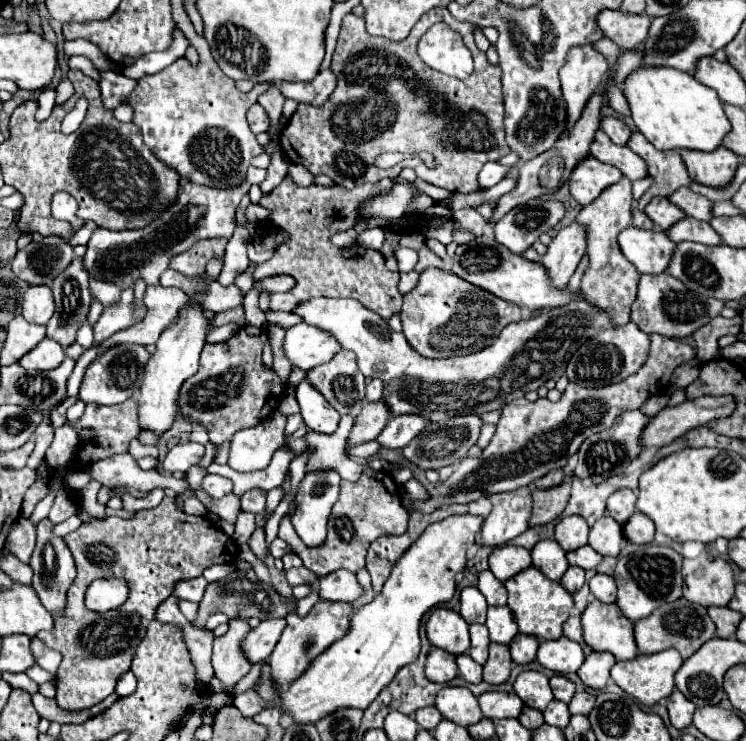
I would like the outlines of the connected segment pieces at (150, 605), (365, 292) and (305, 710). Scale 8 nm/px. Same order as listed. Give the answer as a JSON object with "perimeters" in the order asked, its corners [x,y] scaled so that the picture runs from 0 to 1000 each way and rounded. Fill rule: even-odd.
{"perimeters":[[[[220,669],[209,686],[188,688],[177,699],[145,696],[110,707],[102,718],[86,723],[86,731],[102,756],[105,777],[91,796],[86,829],[75,831],[72,848],[51,856],[51,861],[83,883],[83,896],[75,910],[75,947],[88,958],[121,955],[147,939],[158,912],[174,901],[182,872],[206,837],[212,815],[231,802],[233,788],[268,777],[284,761],[311,758],[306,745],[314,734],[308,723],[287,713],[273,696],[244,691],[228,669]],[[131,780],[166,780],[174,796],[172,810],[158,823],[147,823],[142,834],[113,818],[113,799]]],[[[381,240],[381,246],[367,254],[359,265],[351,265],[349,278],[365,283],[359,300],[362,305],[378,308],[389,313],[389,324],[373,332],[367,348],[351,354],[340,364],[340,375],[357,375],[370,370],[389,370],[397,375],[394,391],[383,397],[367,397],[362,402],[362,418],[383,418],[389,421],[402,405],[413,405],[421,399],[445,399],[445,402],[475,402],[485,408],[491,416],[509,424],[515,432],[523,432],[525,424],[536,421],[539,399],[534,394],[534,367],[523,367],[515,356],[515,345],[507,337],[493,337],[485,332],[450,335],[440,327],[440,321],[450,313],[475,308],[483,297],[485,275],[499,267],[501,259],[520,259],[525,254],[525,243],[515,240],[507,251],[501,248],[480,248],[475,256],[461,256],[456,251],[397,251],[391,240]]],[[[625,694],[576,707],[568,715],[528,761],[501,810],[475,826],[475,842],[461,861],[450,864],[440,880],[432,880],[432,885],[418,893],[418,901],[391,923],[391,931],[375,937],[378,953],[394,966],[394,974],[424,974],[429,966],[461,953],[493,955],[509,931],[525,920],[534,901],[558,891],[563,883],[563,834],[579,818],[601,812],[609,804],[609,777],[622,769],[625,742],[635,734],[646,704],[646,696]]]]}

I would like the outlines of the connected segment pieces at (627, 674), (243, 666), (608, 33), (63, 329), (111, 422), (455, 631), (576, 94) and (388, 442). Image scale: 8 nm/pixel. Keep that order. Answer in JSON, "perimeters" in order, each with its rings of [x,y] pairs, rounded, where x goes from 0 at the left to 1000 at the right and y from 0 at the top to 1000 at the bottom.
{"perimeters":[[[[895,874],[890,880],[882,880],[882,883],[871,883],[871,885],[858,883],[850,891],[842,891],[842,893],[826,893],[823,901],[820,901],[820,918],[836,934],[842,934],[845,939],[855,942],[863,953],[874,953],[882,945],[898,939],[898,934],[903,931],[903,910],[914,899],[914,893],[917,893],[914,885],[901,874]]],[[[311,834],[308,850],[287,864],[287,883],[284,883],[284,899],[287,912],[292,912],[303,928],[303,937],[311,939],[311,926],[335,907],[338,896],[332,893],[324,866],[338,850],[330,834]]],[[[807,13],[799,27],[810,49],[823,54],[834,67],[847,67],[863,57],[871,38],[869,22],[847,22],[831,13]]],[[[99,348],[97,356],[80,372],[75,372],[70,394],[75,405],[75,421],[62,437],[62,453],[80,462],[80,467],[88,472],[102,462],[102,451],[118,429],[123,408],[118,370],[107,348]]],[[[174,537],[155,548],[115,545],[113,561],[97,575],[102,580],[123,578],[129,583],[129,588],[123,591],[126,618],[142,618],[169,610],[174,594],[188,583],[182,540]]],[[[598,821],[579,823],[579,829],[571,839],[571,856],[582,872],[587,872],[609,885],[622,883],[630,874],[627,842],[609,823],[598,823]]],[[[791,59],[767,65],[756,92],[751,94],[753,132],[759,138],[759,178],[777,159],[786,138],[802,121],[815,94],[812,78]]],[[[534,559],[525,561],[515,578],[515,583],[509,583],[509,588],[504,591],[512,602],[517,605],[542,605],[555,588],[560,588],[571,575],[576,572],[574,564],[568,561],[558,561],[558,559]]]]}

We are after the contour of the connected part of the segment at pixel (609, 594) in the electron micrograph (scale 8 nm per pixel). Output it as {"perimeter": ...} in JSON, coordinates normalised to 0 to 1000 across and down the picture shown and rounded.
{"perimeter":[[[799,775],[791,785],[791,799],[807,810],[807,812],[823,812],[826,810],[826,785],[820,777],[815,775]]]}

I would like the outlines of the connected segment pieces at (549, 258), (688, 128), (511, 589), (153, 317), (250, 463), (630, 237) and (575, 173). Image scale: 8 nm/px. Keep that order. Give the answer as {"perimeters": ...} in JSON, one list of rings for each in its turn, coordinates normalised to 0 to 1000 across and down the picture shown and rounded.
{"perimeters":[[[[767,300],[748,310],[748,316],[740,321],[735,340],[727,345],[727,356],[735,364],[743,386],[753,389],[761,383],[786,340],[786,318],[786,308],[775,300]]],[[[858,89],[839,103],[834,116],[853,173],[882,202],[952,205],[962,200],[976,181],[979,165],[962,127],[933,111],[922,97],[895,89]]],[[[710,764],[676,785],[676,791],[681,794],[681,818],[686,821],[697,853],[721,858],[721,864],[745,864],[753,858],[753,842],[764,831],[769,807],[756,796],[751,785],[735,783],[721,767]]],[[[198,386],[193,397],[196,410],[196,426],[190,435],[180,437],[177,443],[161,445],[145,459],[139,459],[137,472],[145,472],[145,467],[155,464],[209,464],[214,448],[233,432],[236,421],[241,418],[241,410],[247,410],[247,394],[220,386]]],[[[367,553],[346,575],[316,583],[308,602],[308,632],[316,637],[357,632],[365,613],[381,602],[381,578],[383,561],[375,553]]],[[[842,305],[828,316],[828,329],[839,351],[847,354],[858,370],[890,367],[906,332],[885,310],[855,310],[850,305]]],[[[788,211],[772,221],[761,240],[764,262],[780,275],[791,275],[810,254],[826,248],[834,240],[834,232],[818,221],[807,221],[796,211]]]]}

